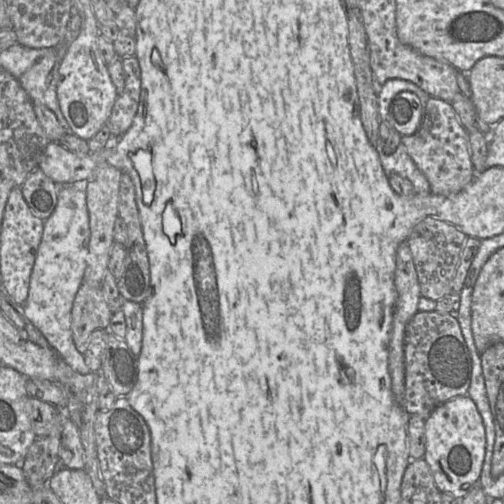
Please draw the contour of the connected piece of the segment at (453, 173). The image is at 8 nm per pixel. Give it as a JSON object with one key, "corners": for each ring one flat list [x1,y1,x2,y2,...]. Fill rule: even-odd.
{"corners":[[430,97,423,108,423,117,417,131,402,136,406,148,417,168,430,184,430,193,449,195,463,190,475,177,471,161,468,131,462,126,451,102]]}

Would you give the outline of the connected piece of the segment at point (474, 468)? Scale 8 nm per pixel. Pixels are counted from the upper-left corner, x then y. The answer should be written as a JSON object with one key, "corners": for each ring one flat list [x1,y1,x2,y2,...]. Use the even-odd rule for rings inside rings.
{"corners":[[467,395,457,396,436,407,425,418,425,454,434,483,440,492,463,499,470,488,479,484,486,451,483,419,474,401]]}

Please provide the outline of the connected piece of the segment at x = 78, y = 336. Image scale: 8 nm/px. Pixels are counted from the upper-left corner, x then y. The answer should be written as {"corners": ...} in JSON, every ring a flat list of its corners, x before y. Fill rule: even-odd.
{"corners":[[83,282,72,307,71,329,76,349,83,355,93,331,108,328,113,312,100,287]]}

